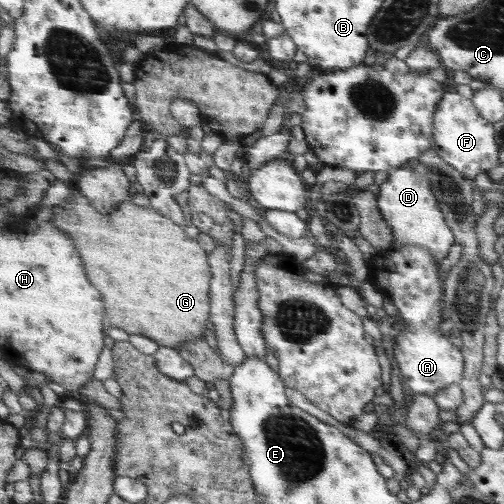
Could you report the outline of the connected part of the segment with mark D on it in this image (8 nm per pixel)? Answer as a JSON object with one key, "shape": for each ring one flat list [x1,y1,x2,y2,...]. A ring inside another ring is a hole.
{"shape":[[408,165,390,171,387,179,380,184,377,205,381,215,393,229,393,243,389,250,397,250,407,244,419,244,428,248,429,252,440,261,450,256,450,252,454,252,456,238,444,222,444,215,438,208,437,198,432,193,430,179,426,175,416,176,413,168]]}

